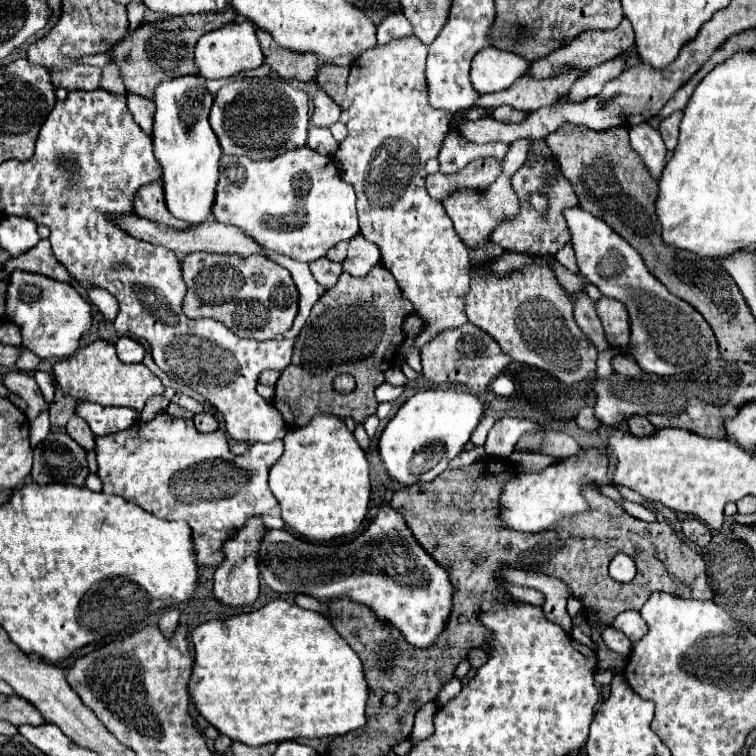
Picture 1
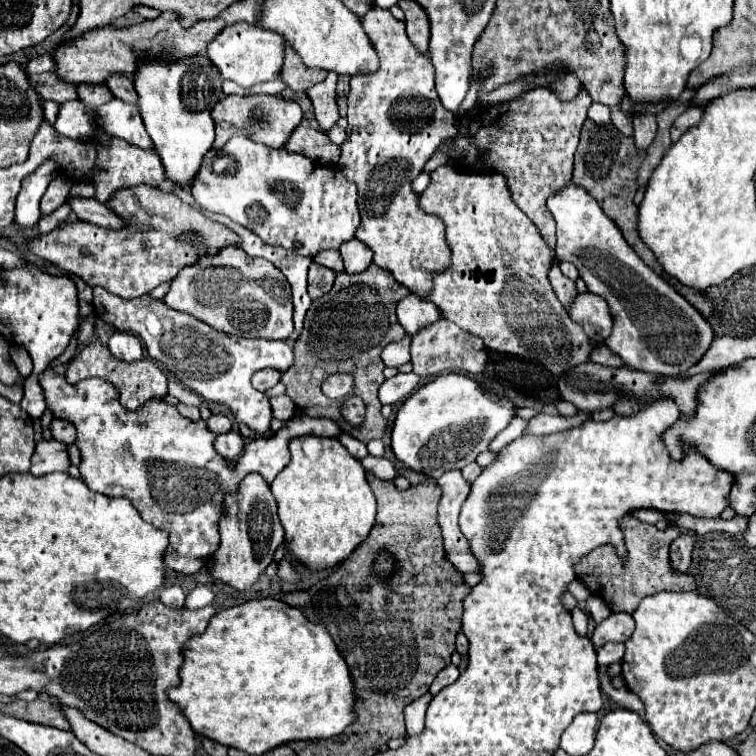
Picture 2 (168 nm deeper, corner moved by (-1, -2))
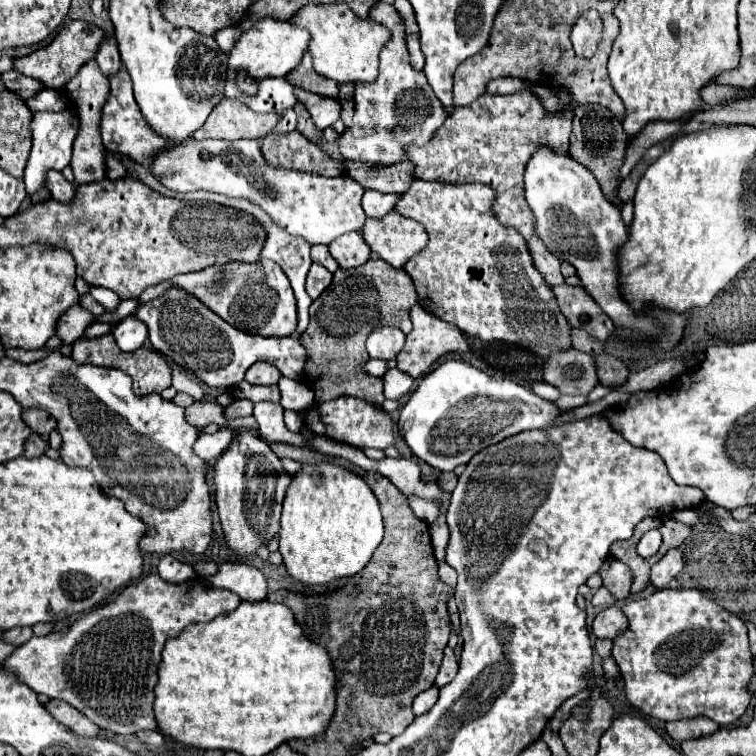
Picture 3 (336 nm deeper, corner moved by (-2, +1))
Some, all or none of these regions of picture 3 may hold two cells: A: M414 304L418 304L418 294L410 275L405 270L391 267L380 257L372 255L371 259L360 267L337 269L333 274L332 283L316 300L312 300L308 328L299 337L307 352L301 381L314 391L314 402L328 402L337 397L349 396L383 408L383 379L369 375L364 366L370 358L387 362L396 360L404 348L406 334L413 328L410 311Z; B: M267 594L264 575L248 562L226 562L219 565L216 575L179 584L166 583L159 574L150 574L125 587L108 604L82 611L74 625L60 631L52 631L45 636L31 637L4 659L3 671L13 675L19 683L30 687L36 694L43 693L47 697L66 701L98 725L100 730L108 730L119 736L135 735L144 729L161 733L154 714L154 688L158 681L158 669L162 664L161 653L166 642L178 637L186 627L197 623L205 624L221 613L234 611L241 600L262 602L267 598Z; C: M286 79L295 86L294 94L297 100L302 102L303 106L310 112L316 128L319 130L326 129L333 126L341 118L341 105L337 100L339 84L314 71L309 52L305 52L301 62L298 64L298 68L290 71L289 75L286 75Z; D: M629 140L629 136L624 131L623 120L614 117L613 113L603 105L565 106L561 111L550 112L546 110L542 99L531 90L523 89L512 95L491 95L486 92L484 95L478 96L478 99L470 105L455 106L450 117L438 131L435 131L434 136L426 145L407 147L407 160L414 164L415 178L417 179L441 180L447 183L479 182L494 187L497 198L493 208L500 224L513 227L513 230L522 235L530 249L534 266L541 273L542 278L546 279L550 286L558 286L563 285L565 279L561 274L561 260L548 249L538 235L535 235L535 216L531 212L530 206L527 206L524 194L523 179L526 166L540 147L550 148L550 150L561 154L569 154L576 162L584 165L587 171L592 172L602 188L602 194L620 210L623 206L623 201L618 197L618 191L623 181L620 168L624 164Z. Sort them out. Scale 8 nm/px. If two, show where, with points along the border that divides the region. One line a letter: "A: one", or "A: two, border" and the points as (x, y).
A: two, border (405, 334), (396, 326), (377, 327), (364, 344), (370, 357)
B: two, border (203, 578), (202, 581), (207, 586), (226, 588), (232, 591), (240, 600)
C: two, border (295, 88), (300, 87), (311, 92), (336, 98)
D: two, border (572, 107), (573, 117), (569, 137), (569, 153)

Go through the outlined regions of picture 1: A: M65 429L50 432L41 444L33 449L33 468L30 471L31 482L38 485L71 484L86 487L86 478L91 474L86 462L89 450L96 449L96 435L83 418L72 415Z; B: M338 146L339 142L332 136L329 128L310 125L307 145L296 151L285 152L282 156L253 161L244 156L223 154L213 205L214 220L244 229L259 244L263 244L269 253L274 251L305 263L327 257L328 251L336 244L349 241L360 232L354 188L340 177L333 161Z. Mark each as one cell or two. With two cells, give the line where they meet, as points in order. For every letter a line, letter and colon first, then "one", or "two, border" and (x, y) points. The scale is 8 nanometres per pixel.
A: two, border (65, 428), (67, 433), (87, 450)
B: two, border (306, 145), (319, 151), (332, 157)

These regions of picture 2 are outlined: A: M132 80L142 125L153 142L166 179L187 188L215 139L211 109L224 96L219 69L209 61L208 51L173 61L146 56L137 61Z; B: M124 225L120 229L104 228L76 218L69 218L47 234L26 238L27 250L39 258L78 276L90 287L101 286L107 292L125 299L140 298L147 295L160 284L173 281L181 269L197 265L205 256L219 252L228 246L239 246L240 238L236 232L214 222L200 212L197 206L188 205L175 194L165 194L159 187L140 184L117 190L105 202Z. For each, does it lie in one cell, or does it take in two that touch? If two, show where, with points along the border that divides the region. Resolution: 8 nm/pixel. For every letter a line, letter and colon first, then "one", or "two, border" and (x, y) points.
A: one
B: one

